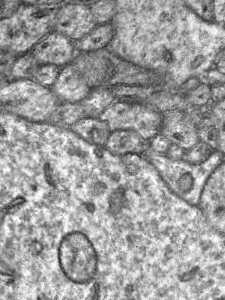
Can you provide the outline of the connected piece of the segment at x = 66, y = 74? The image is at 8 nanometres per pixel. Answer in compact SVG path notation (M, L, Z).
M71 62L61 68L59 76L50 88L58 97L60 103L80 102L92 90Z

